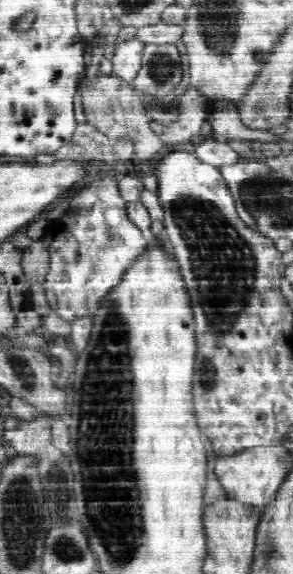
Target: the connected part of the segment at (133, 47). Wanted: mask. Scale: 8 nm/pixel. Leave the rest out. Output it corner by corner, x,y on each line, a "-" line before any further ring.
135,37
128,41
117,42
111,57
112,73
122,80
133,81
142,66
143,45
144,43

